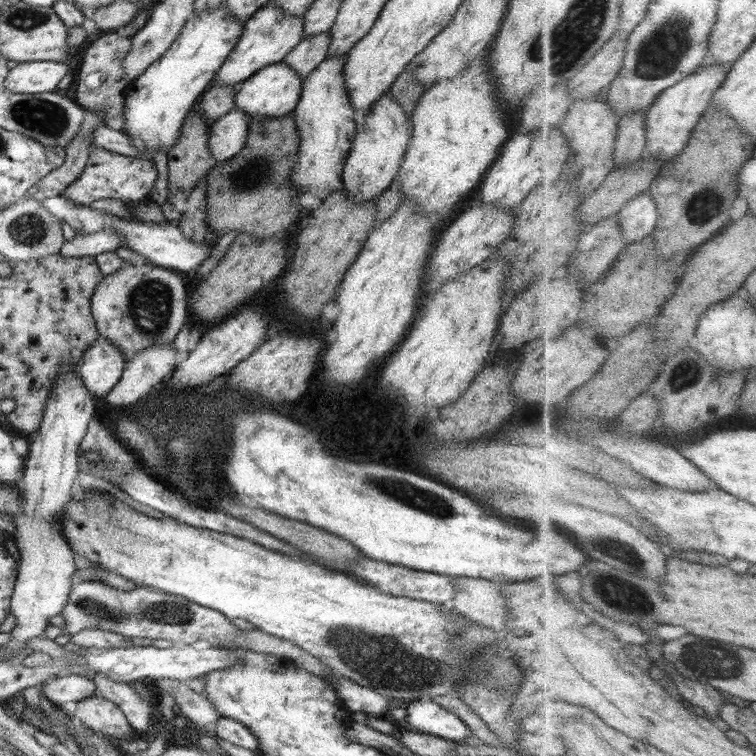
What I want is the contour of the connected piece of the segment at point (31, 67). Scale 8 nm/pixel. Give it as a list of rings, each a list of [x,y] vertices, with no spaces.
[[[21,62],[9,70],[4,86],[16,94],[55,92],[69,66],[65,62]]]

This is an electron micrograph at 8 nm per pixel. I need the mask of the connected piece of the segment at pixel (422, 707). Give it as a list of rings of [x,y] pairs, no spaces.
[[[409,701],[404,704],[407,716],[403,723],[409,724],[412,731],[434,735],[449,741],[464,742],[464,738],[472,736],[468,726],[454,713],[444,709],[434,701]]]

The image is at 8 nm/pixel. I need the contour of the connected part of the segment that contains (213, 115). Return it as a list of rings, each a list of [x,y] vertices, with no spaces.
[[[210,85],[198,102],[204,118],[209,124],[216,122],[224,113],[235,108],[235,94],[238,86]]]

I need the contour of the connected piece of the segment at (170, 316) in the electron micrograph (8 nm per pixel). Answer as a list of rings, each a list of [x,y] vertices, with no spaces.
[[[150,262],[142,266],[128,264],[114,271],[95,286],[90,297],[92,317],[96,322],[99,336],[110,341],[110,344],[116,346],[120,354],[128,360],[138,352],[144,352],[152,344],[172,344],[188,319],[189,289],[189,284],[184,282],[181,274]]]

